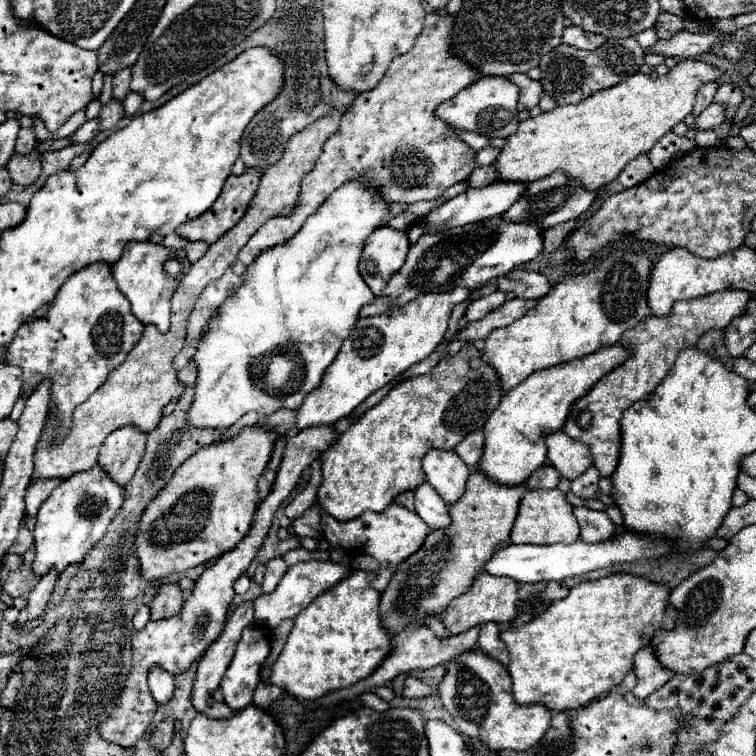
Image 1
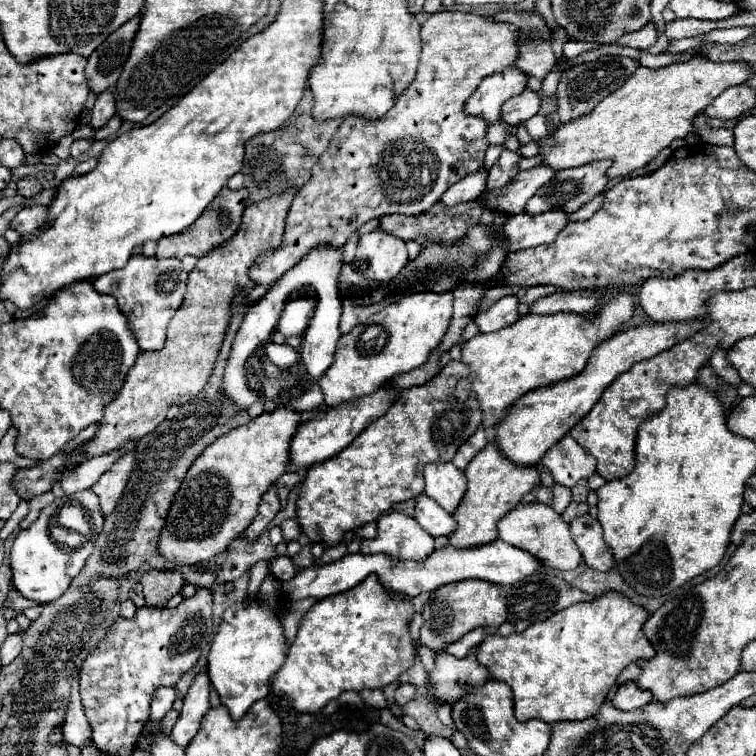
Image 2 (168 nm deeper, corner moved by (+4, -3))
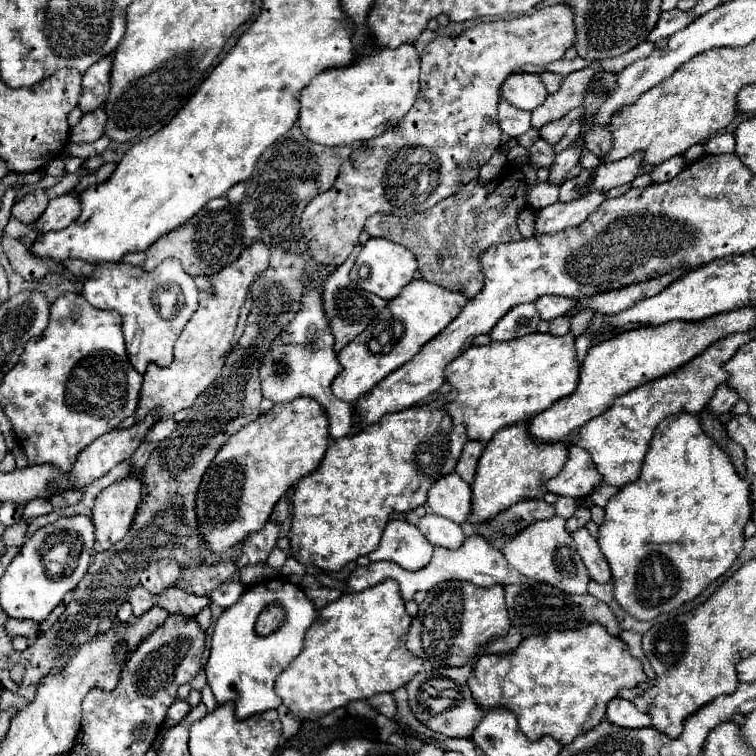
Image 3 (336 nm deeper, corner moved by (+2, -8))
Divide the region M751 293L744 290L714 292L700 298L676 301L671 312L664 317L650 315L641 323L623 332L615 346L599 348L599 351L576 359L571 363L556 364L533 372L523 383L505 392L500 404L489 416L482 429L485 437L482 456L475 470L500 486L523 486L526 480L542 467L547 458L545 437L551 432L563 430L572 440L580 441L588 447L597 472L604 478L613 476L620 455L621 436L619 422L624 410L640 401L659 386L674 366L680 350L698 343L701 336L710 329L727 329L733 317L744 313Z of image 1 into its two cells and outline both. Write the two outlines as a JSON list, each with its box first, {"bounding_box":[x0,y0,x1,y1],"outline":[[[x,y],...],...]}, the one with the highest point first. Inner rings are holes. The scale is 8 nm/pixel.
[{"bounding_box":[561,290,751,476],"outline":[[[725,290],[700,298],[676,301],[666,316],[650,315],[623,332],[617,344],[627,349],[627,358],[596,381],[587,394],[572,403],[561,429],[572,440],[580,441],[588,447],[593,465],[601,476],[613,476],[618,464],[621,446],[619,422],[624,410],[649,396],[659,386],[674,366],[680,350],[697,344],[700,337],[710,329],[727,329],[733,317],[744,313],[750,298],[751,293],[744,290]]]},{"bounding_box":[475,344,627,486],"outline":[[[619,344],[599,348],[599,351],[583,359],[533,372],[523,383],[505,392],[482,429],[484,449],[475,470],[500,486],[525,485],[533,472],[545,464],[545,437],[562,429],[572,403],[587,394],[596,381],[624,362],[627,355],[627,349]]]}]

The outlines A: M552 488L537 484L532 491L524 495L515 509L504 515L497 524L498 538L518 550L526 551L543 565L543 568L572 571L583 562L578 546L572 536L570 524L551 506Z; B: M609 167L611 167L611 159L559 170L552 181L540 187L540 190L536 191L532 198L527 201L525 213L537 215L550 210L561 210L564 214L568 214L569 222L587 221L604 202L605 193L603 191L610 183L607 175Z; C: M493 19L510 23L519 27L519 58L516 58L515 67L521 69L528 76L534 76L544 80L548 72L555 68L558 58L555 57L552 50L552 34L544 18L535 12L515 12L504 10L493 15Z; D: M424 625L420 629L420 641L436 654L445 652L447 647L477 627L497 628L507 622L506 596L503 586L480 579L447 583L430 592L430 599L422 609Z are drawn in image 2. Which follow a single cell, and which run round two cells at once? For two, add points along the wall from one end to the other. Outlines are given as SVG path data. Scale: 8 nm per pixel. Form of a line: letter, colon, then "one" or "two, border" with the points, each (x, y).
A: two, border (520, 504), (541, 502), (550, 505)
B: two, border (603, 192), (596, 194), (569, 216)
C: one
D: one

